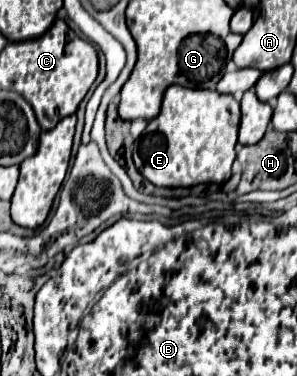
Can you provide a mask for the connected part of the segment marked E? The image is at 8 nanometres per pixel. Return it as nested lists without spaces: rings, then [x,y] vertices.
[[[168,87],[166,93],[164,93],[164,99],[162,99],[162,111],[156,119],[152,119],[146,127],[146,131],[140,135],[138,139],[138,147],[134,149],[134,163],[136,163],[136,169],[156,187],[192,187],[192,185],[198,185],[198,183],[226,183],[232,175],[232,163],[236,159],[236,139],[238,139],[238,125],[240,125],[240,103],[232,97],[232,95],[220,95],[218,91],[210,91],[210,89],[186,89],[186,87]]]

